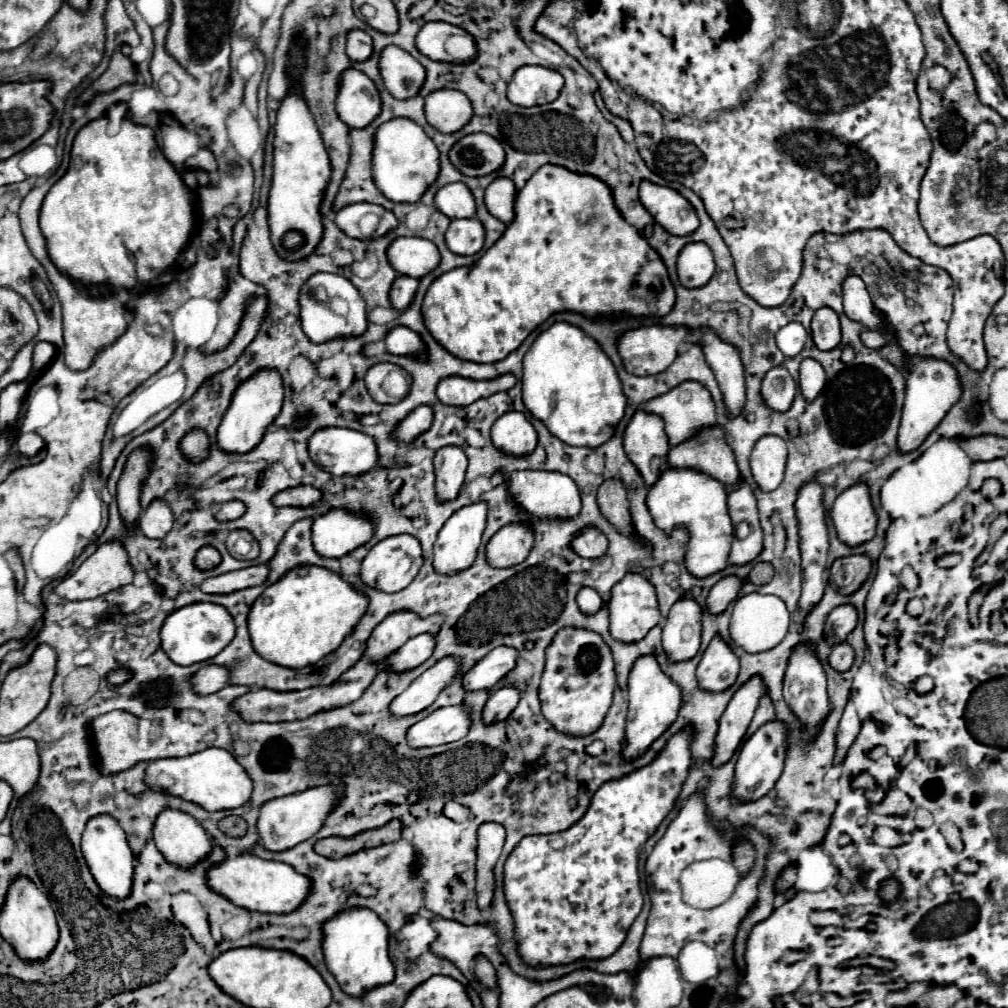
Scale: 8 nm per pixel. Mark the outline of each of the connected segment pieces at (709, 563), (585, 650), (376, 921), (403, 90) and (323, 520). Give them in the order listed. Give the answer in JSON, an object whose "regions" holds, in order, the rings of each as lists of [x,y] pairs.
{"regions":[[[[667,468],[655,484],[649,488],[645,504],[653,518],[653,524],[671,532],[675,526],[685,526],[689,530],[687,544],[687,572],[705,578],[719,570],[723,570],[729,562],[729,548],[733,542],[733,524],[727,512],[727,490],[719,480],[705,472],[697,472],[693,468]]],[[[561,628],[561,632],[553,638],[553,644],[545,650],[545,672],[539,688],[543,716],[559,732],[587,736],[603,724],[603,718],[611,706],[615,684],[613,656],[603,638],[585,628]]],[[[345,908],[333,920],[325,920],[321,932],[325,932],[325,964],[345,994],[363,996],[379,984],[393,982],[395,968],[389,958],[389,930],[373,910]]],[[[397,46],[381,50],[379,68],[385,88],[399,100],[417,96],[425,82],[425,68],[409,52]]],[[[329,508],[317,516],[311,526],[313,548],[325,558],[341,558],[371,540],[373,520],[365,512]]]]}

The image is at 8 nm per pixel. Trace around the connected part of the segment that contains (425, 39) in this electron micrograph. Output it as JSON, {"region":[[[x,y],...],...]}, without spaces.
{"region":[[[427,22],[417,38],[415,38],[415,46],[421,54],[429,56],[431,60],[441,60],[441,62],[453,62],[453,58],[445,52],[445,40],[451,34],[465,34],[463,28],[447,24],[447,22]]]}

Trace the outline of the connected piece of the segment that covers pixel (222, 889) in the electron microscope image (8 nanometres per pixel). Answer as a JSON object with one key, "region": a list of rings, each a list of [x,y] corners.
{"region":[[[253,852],[227,856],[223,862],[211,866],[207,872],[207,884],[209,888],[213,888],[213,892],[227,898],[235,906],[267,914],[293,912],[307,898],[311,886],[311,882],[305,876],[297,874],[289,864],[263,860],[259,856],[253,856]]]}

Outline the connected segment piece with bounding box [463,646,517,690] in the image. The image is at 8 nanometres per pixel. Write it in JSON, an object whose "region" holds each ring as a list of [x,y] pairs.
{"region":[[[509,646],[495,648],[489,652],[479,664],[473,666],[471,672],[465,674],[463,686],[465,690],[489,690],[497,680],[501,680],[509,670],[515,668],[517,650]]]}

